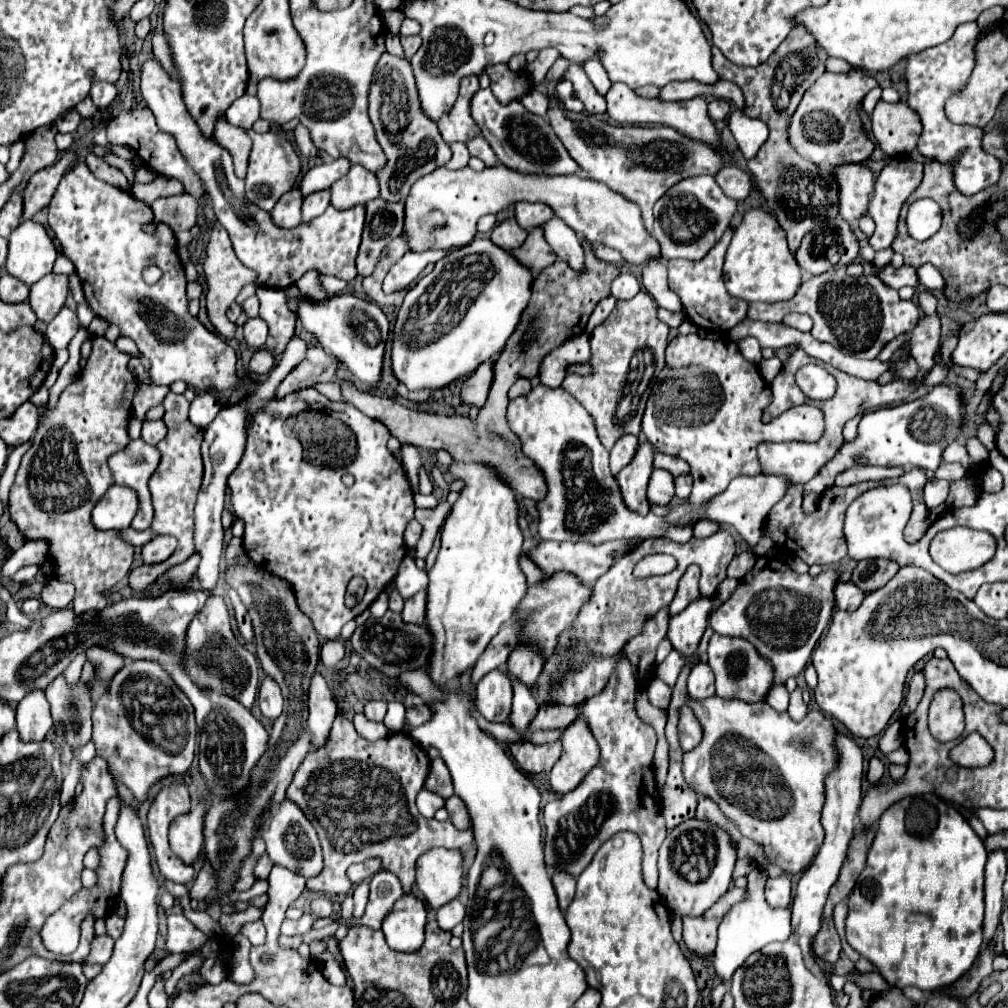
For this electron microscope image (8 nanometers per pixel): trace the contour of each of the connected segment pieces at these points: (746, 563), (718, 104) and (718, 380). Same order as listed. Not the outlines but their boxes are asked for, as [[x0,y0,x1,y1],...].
[[728,552,754,580],[708,100,730,120],[642,334,824,504]]

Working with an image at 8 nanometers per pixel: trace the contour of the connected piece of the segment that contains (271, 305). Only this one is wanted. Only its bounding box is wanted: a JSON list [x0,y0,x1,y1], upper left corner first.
[256,288,296,354]

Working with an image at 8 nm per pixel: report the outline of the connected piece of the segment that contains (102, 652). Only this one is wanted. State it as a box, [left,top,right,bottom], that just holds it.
[88,646,126,680]

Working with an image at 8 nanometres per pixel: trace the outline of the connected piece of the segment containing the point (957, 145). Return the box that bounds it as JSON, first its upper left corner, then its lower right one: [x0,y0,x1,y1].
[906,22,1002,196]

